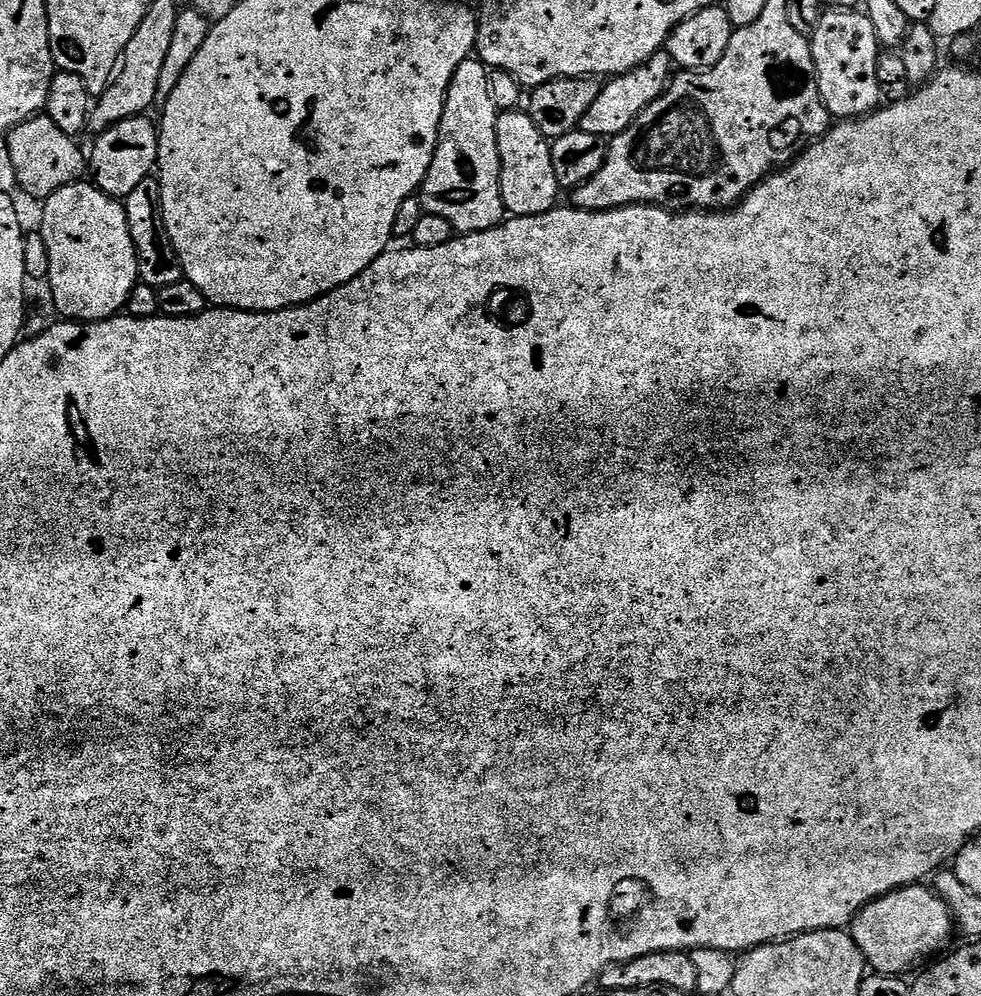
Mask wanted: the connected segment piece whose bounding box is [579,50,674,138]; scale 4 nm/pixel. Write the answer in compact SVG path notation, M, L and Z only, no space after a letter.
M661 50L655 52L645 64L635 68L633 72L623 72L621 76L611 77L601 87L594 106L590 106L590 110L586 112L586 118L582 118L579 131L586 134L598 134L605 138L622 134L622 130L630 127L648 106L658 98L662 98L673 75L672 55L667 50Z

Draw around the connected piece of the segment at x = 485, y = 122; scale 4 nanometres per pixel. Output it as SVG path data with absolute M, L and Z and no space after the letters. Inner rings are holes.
M478 58L466 59L462 62L462 66L458 66L446 94L434 162L418 193L418 199L425 212L438 214L438 218L446 218L452 229L460 234L485 232L496 228L506 216L500 189L500 155L496 137L498 113L493 100L490 99L488 74L489 69L485 68L484 63Z

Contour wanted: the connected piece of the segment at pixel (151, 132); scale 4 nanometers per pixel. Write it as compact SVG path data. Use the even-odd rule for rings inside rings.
M147 115L126 118L114 126L110 126L105 132L95 137L96 145L90 148L90 176L96 187L102 189L107 196L123 198L130 194L144 180L149 179L156 172L156 159L158 158L158 146L160 145L160 133L157 125L148 121Z

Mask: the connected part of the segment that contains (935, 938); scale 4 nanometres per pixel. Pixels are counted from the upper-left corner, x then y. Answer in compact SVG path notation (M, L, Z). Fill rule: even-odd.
M918 883L909 888L894 890L870 902L852 921L850 934L862 950L867 967L873 973L900 976L907 968L914 967L919 960L932 955L935 957L949 947L948 939L954 933L952 913L931 887L924 887L928 886Z

